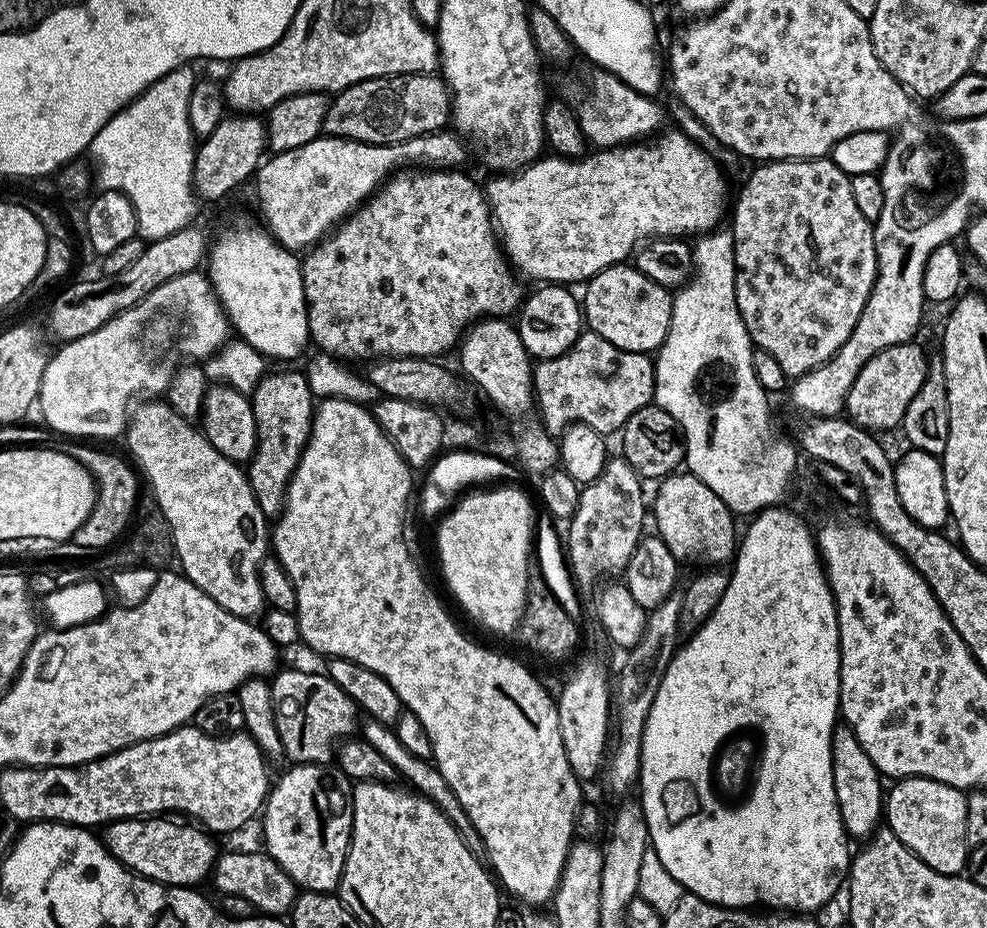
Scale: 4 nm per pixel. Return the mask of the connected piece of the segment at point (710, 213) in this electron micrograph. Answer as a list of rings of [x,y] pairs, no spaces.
[[[669,130],[661,131],[659,135],[655,137],[655,140],[657,139],[656,144],[648,144],[652,142],[633,142],[618,148],[592,150],[579,158],[548,154],[548,157],[545,155],[543,158],[537,158],[533,160],[531,164],[513,171],[511,174],[497,175],[500,176],[497,180],[492,180],[489,184],[486,184],[488,207],[492,210],[494,227],[498,233],[498,239],[503,247],[509,265],[511,265],[521,277],[529,276],[530,279],[538,280],[536,282],[543,282],[545,285],[558,284],[575,286],[574,284],[576,283],[579,285],[581,282],[591,280],[593,276],[598,275],[602,270],[606,270],[610,266],[625,263],[625,261],[633,255],[637,245],[647,241],[649,238],[659,238],[661,236],[692,238],[697,234],[719,229],[721,227],[720,219],[722,219],[723,216],[725,219],[726,216],[726,208],[724,212],[723,170],[716,165],[715,158],[704,149],[704,146],[697,143],[697,141],[692,140],[691,137],[682,131],[668,131]]]

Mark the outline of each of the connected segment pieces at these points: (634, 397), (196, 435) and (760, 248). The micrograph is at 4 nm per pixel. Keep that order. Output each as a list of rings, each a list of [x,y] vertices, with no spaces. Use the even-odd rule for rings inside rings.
[[[584,330],[568,351],[541,359],[535,365],[532,390],[539,419],[549,432],[563,434],[572,424],[585,424],[601,434],[616,434],[634,410],[642,410],[653,403],[656,365],[649,353],[622,350],[598,333]]]
[[[149,399],[138,408],[128,417],[128,448],[132,451],[135,467],[142,473],[146,484],[148,479],[152,487],[152,496],[160,507],[157,508],[159,515],[163,516],[172,532],[174,556],[177,561],[180,559],[179,571],[194,582],[194,586],[214,598],[222,610],[245,618],[259,617],[266,605],[258,570],[270,548],[270,524],[250,490],[245,469],[218,454],[203,431],[182,419],[163,399]]]
[[[817,158],[814,160],[769,160],[761,163],[748,176],[740,197],[736,200],[736,209],[731,209],[732,225],[730,231],[734,238],[734,262],[736,263],[736,301],[738,310],[742,314],[742,322],[750,334],[753,345],[766,354],[771,354],[782,366],[785,377],[795,378],[804,376],[810,370],[822,366],[837,350],[850,338],[850,330],[858,322],[866,302],[870,298],[870,290],[876,281],[876,233],[873,221],[858,211],[858,205],[854,203],[854,194],[850,191],[852,177],[847,176],[839,166],[830,158]]]

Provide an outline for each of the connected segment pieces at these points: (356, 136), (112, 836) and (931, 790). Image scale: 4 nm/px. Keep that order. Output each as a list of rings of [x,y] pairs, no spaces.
[[[419,72],[409,76],[379,76],[343,88],[328,101],[324,132],[343,140],[357,140],[363,144],[404,144],[419,136],[447,129],[452,115],[452,93],[439,75]]]
[[[133,818],[131,820],[113,820],[103,829],[102,839],[108,848],[108,853],[119,864],[125,866],[138,876],[147,880],[157,880],[159,884],[173,886],[196,886],[199,880],[207,881],[216,866],[218,849],[211,835],[203,827],[188,824],[175,824],[172,818]]]
[[[905,776],[897,779],[893,788],[886,792],[886,824],[892,829],[905,846],[911,850],[919,860],[926,862],[938,874],[959,876],[968,866],[968,849],[970,847],[966,838],[966,802],[967,795],[961,789],[943,784],[930,778],[921,776]]]

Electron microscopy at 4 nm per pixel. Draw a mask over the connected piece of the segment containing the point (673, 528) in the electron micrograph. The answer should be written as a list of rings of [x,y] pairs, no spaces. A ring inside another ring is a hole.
[[[687,470],[663,477],[658,487],[656,501],[650,504],[650,516],[656,519],[654,532],[666,542],[666,550],[674,554],[677,562],[701,560],[704,566],[727,565],[738,551],[738,528],[736,532],[737,521],[726,502]]]

